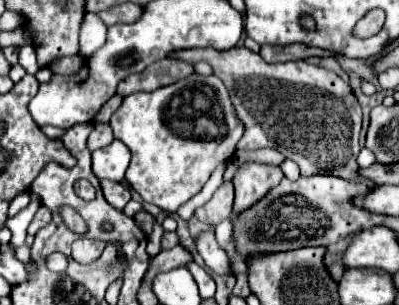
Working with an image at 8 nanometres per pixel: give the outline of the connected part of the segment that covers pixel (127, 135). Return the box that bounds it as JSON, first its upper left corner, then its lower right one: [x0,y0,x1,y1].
[111,73,243,225]

